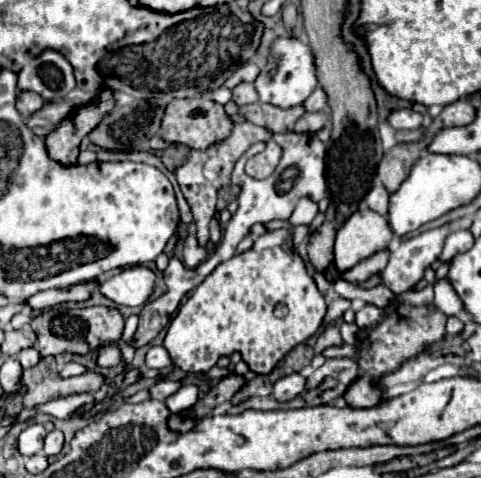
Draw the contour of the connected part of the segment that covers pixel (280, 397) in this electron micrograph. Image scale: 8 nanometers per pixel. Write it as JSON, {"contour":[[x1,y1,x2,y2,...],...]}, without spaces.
{"contour":[[291,373,287,377,281,377,273,387,273,397,277,401,289,401,297,397,305,389,305,377,301,373]]}

